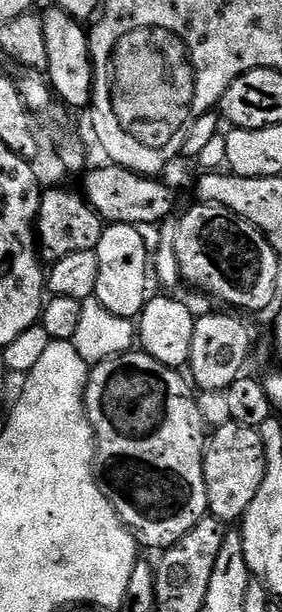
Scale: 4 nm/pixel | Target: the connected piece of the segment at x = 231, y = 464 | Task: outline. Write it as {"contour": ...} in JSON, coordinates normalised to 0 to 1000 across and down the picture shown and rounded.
{"contour":[[[812,686],[791,690],[762,709],[755,704],[741,711],[716,757],[745,825],[741,845],[826,856],[872,842],[879,824],[908,817],[908,804],[922,804],[922,791],[936,791],[943,734],[904,698]]]}

